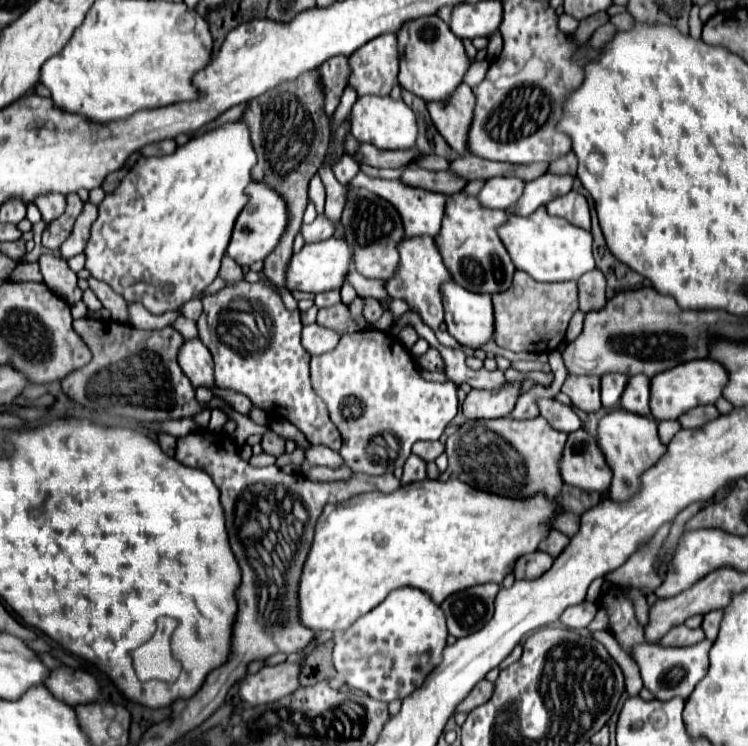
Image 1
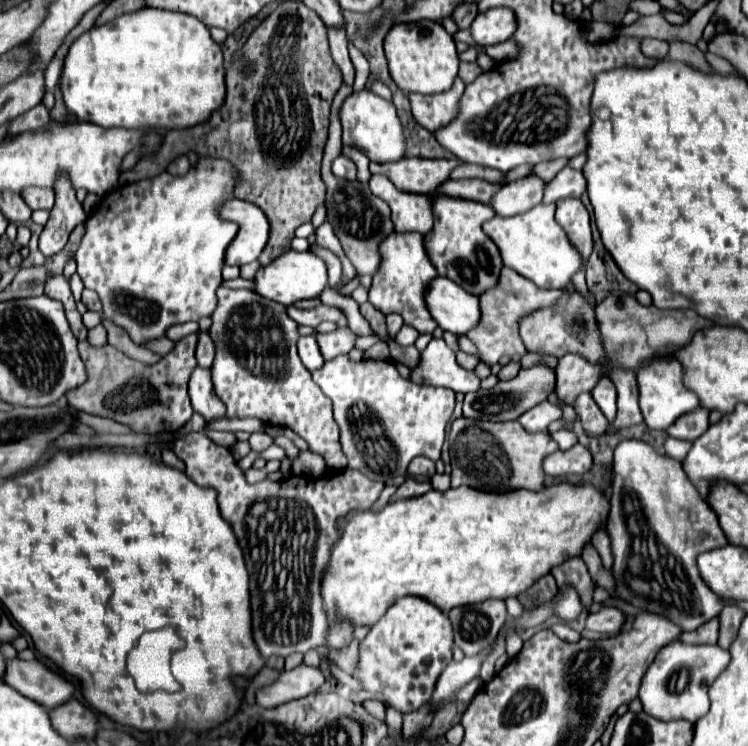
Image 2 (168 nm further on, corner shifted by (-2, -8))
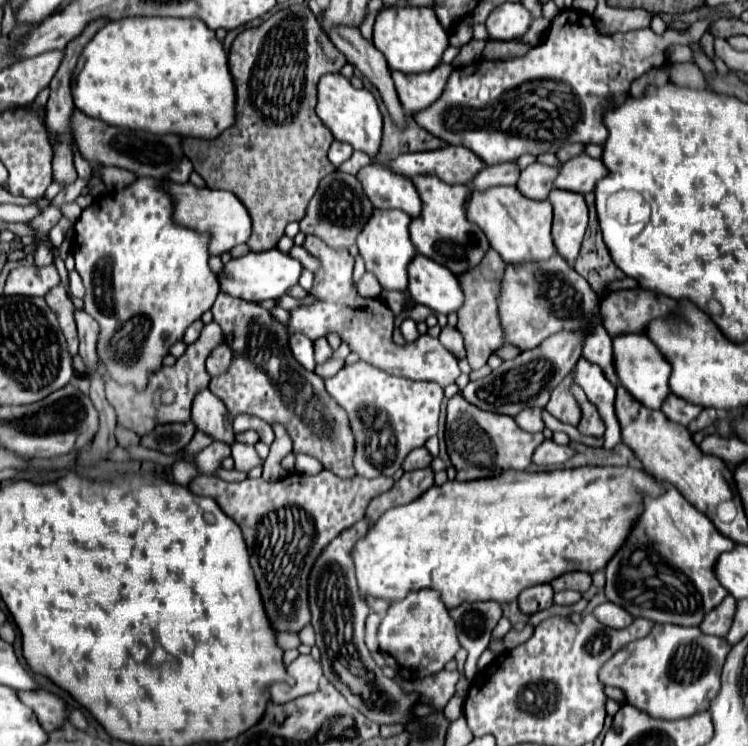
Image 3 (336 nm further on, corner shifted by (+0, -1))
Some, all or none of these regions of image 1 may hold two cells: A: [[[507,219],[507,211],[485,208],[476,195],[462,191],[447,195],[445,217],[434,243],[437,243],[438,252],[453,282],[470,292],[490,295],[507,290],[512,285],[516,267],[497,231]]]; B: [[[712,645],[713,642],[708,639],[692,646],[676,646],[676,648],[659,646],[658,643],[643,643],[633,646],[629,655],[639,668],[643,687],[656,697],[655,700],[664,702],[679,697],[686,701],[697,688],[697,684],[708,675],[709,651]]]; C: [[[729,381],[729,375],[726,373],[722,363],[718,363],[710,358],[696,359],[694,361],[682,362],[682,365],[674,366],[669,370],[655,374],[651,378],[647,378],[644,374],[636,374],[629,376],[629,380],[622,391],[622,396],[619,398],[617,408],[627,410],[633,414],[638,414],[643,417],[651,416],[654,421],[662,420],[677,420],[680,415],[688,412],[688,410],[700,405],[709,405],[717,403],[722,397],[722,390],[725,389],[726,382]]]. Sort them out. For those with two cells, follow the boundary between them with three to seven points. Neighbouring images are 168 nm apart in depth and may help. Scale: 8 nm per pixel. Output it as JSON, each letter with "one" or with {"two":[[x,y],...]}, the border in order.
{"A":"one","B":"one","C":{"two":[[651,379],[649,381],[648,402],[650,415]]}}

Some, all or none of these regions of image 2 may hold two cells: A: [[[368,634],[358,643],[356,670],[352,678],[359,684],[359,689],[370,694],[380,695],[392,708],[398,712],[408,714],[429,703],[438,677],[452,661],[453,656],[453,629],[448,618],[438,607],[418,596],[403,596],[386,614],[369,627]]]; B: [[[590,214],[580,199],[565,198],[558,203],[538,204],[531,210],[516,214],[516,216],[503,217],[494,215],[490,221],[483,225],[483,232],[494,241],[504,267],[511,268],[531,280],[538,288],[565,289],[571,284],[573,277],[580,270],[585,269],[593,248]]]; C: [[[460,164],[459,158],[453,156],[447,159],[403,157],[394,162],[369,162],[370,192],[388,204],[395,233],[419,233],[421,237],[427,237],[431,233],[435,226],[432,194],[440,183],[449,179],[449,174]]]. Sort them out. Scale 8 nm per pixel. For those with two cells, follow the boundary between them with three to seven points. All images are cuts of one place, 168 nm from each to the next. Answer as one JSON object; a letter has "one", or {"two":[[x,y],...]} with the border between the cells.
{"A":"one","B":{"two":[[555,203],[555,221],[582,255],[584,263]]},"C":{"two":[[371,175],[383,175],[404,191],[431,195]]}}

